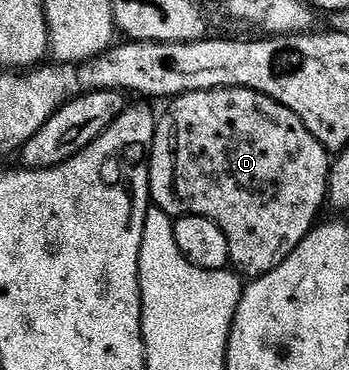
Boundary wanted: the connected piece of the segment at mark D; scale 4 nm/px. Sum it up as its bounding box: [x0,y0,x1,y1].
[150,88,331,279]

